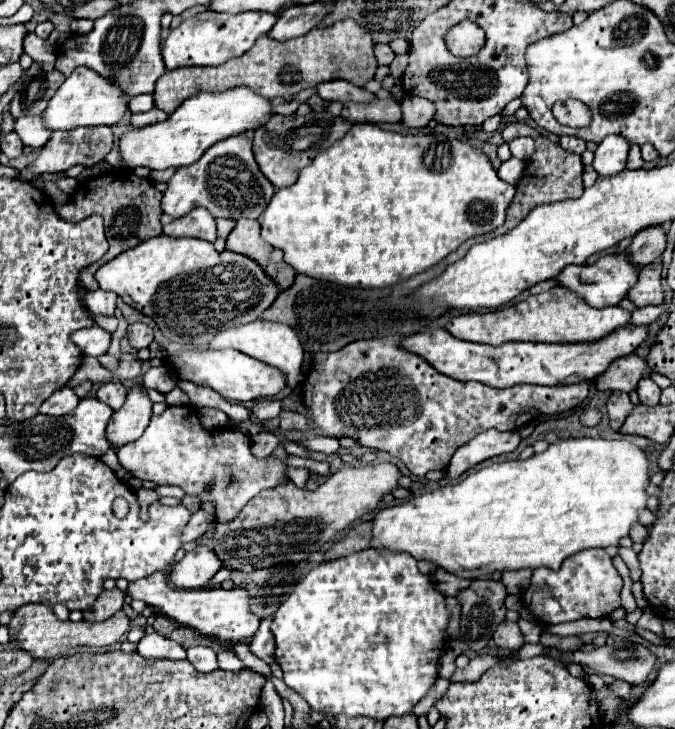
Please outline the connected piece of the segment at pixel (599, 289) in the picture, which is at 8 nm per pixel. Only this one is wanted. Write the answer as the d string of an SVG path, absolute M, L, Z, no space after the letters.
M609 254L599 258L595 264L583 264L583 266L567 266L559 276L559 284L577 292L581 298L585 298L591 306L595 308L605 308L605 306L615 306L619 304L627 292L633 288L637 280L637 268L627 262L625 254Z

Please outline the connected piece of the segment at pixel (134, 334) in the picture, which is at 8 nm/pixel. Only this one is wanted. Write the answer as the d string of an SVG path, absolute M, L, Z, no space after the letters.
M129 324L127 336L129 336L131 348L135 350L147 348L153 342L153 330L147 324Z

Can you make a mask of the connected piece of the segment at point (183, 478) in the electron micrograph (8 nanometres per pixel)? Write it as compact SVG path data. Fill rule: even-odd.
M169 406L161 416L153 416L143 436L117 450L119 464L133 476L155 482L181 486L185 494L197 494L203 502L215 502L219 522L233 520L241 508L265 488L275 488L287 482L283 458L287 456L283 444L273 454L259 460L249 450L251 440L233 428L205 430L193 406ZM205 488L211 488L209 492Z

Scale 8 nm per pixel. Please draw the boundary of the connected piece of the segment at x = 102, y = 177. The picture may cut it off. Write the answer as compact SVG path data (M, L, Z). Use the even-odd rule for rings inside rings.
M109 170L99 174L97 178L89 178L83 180L79 184L79 188L73 192L71 202L55 206L55 212L69 222L79 222L91 214L101 214L105 220L105 232L107 232L107 240L109 240L109 250L107 254L97 260L95 264L83 268L83 272L79 272L79 280L87 290L95 290L99 288L97 280L95 280L95 272L99 266L103 266L105 262L113 260L115 256L119 256L121 252L135 248L139 242L161 236L161 192L147 180L147 178L139 178L133 170Z

